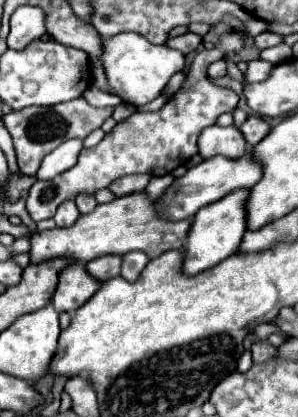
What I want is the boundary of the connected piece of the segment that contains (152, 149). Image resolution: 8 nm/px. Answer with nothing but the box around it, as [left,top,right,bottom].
[26,17,266,221]

